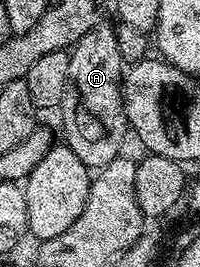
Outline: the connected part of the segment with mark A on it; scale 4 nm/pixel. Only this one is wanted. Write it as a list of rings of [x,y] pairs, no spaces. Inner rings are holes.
[[[103,20],[95,28],[91,28],[91,32],[87,32],[87,36],[83,36],[77,43],[69,50],[69,88],[65,92],[65,101],[60,107],[59,115],[65,121],[65,138],[63,138],[64,145],[71,148],[71,152],[75,152],[75,156],[79,156],[79,160],[83,160],[83,164],[88,166],[90,171],[96,172],[103,169],[107,164],[111,164],[111,160],[122,157],[123,150],[121,145],[125,142],[125,134],[130,133],[129,121],[125,115],[125,105],[121,99],[121,83],[123,81],[123,63],[119,56],[119,44],[117,43],[117,31],[111,25],[108,26],[108,21]]]

